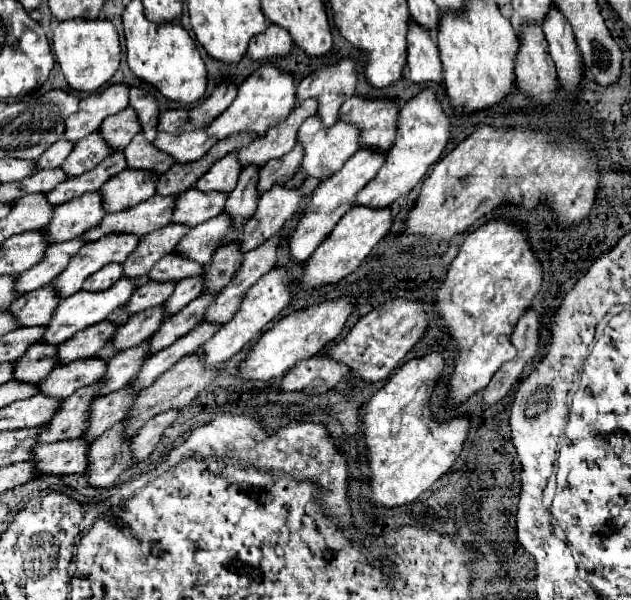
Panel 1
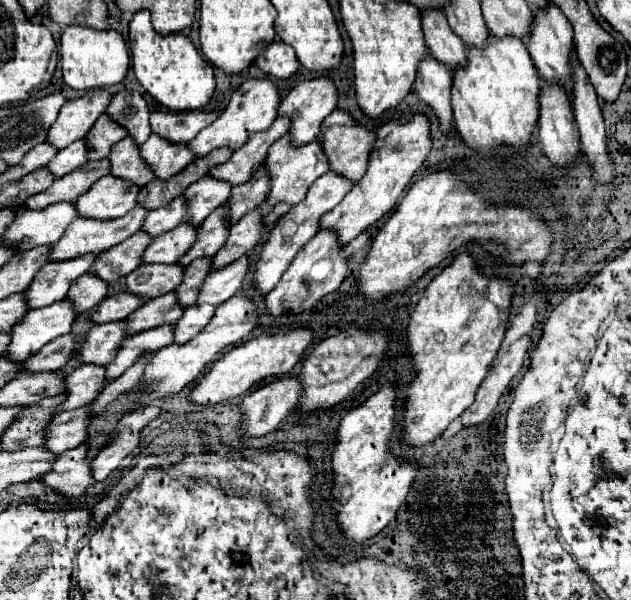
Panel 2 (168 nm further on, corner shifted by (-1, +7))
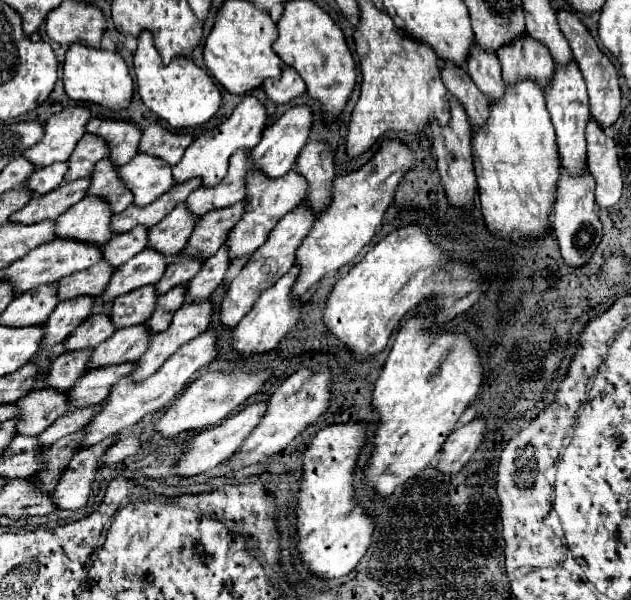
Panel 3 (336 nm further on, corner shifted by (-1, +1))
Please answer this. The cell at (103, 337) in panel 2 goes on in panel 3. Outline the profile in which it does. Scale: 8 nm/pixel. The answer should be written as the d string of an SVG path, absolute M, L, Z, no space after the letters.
M87 348L87 350L65 352L59 358L55 358L47 368L45 388L67 392L85 374L89 356L91 356L91 350Z

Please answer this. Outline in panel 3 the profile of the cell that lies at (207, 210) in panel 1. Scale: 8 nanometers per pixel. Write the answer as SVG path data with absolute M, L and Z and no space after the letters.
M137 226L125 234L115 234L109 240L109 244L101 248L101 252L103 252L103 260L111 268L119 268L127 260L131 260L135 254L139 254L145 246L147 246L147 230L143 226Z

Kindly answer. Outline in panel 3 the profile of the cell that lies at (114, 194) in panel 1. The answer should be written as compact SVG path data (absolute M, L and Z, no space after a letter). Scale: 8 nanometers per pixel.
M85 196L55 220L55 238L103 246L111 240L111 214L105 200Z

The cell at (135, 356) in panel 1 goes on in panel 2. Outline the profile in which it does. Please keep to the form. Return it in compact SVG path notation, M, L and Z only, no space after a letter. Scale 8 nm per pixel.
M83 364L75 372L71 372L67 376L69 398L59 406L59 412L93 402L93 398L97 398L97 394L101 394L101 388L105 388L107 384L105 370L107 366L101 364Z

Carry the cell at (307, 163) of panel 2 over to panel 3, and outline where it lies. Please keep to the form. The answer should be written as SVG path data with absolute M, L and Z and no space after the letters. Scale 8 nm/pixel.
M249 172L245 178L245 186L247 186L247 196L245 196L243 216L233 226L233 230L229 232L229 236L225 240L231 262L235 262L237 258L243 258L243 256L251 256L265 242L271 228L301 202L301 198L305 196L305 190L307 190L307 182L301 180L301 176L297 172L287 172L285 176L275 178L275 180L269 180L261 172Z

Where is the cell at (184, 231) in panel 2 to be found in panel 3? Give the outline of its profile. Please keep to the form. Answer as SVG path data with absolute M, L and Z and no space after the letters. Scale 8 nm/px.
M145 248L143 252L139 252L113 272L109 284L105 286L105 292L101 294L101 300L111 302L117 296L137 290L145 284L155 284L163 276L165 268L167 268L167 258L151 248Z

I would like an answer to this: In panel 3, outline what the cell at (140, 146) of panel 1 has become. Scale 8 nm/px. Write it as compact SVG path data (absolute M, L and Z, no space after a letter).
M103 158L95 164L91 172L91 184L89 184L87 194L103 198L111 206L113 214L123 212L133 202L133 194L125 186L121 186L115 166L111 164L109 158Z

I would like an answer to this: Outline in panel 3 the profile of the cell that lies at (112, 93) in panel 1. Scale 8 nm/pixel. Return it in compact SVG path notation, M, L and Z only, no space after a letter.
M83 106L63 108L45 122L43 138L33 148L27 148L23 156L37 168L65 162L79 138L85 134L85 124L89 118L89 110Z

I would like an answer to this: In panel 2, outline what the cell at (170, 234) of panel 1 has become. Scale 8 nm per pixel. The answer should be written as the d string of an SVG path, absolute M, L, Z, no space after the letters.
M143 230L133 234L133 238L127 238L125 242L113 246L113 250L105 250L105 254L101 254L93 264L91 272L107 282L125 278L141 264L141 252L145 252L145 246L149 246L149 242L153 242L153 238L149 238L149 234Z

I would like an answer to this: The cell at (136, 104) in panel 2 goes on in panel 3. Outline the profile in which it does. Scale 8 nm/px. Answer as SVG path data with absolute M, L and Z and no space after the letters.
M93 118L85 126L85 132L101 136L107 142L109 160L115 166L127 164L137 154L137 146L139 146L139 140L141 140L141 130L133 122Z

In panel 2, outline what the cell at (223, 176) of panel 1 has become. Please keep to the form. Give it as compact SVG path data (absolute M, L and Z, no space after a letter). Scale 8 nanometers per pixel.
M209 174L193 182L193 186L189 186L183 194L189 206L187 222L199 226L219 204L229 200L231 190L233 186L227 182L217 182L217 178L209 178Z

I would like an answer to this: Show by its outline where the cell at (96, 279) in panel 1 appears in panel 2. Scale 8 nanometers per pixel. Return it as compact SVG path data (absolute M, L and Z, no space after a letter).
M87 272L71 284L69 298L73 300L79 312L87 312L107 296L107 288L109 288L107 282L101 282L101 278L93 278L93 274Z

